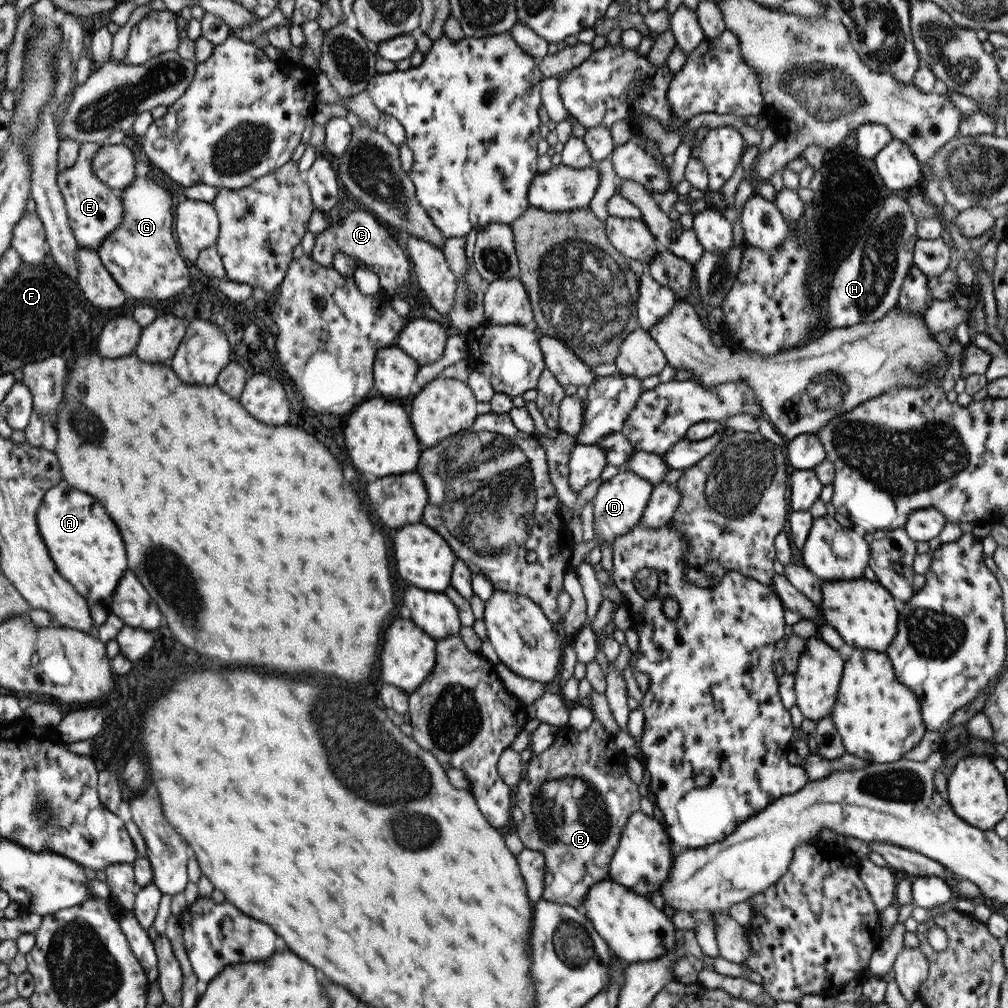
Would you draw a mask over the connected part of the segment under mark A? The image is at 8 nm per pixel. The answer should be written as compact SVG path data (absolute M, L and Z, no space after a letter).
M61 480L44 492L36 510L36 525L55 570L79 597L93 604L106 603L125 570L125 552L121 536L101 504Z

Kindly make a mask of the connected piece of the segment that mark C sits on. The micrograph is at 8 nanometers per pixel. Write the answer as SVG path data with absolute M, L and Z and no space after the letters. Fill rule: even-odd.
M351 211L341 218L340 222L333 222L319 234L316 234L316 241L310 256L314 261L322 265L332 266L331 259L335 252L341 252L355 261L357 265L366 266L378 276L378 285L381 290L393 298L394 290L401 289L408 296L414 296L409 282L411 274L409 271L409 261L403 255L401 248L397 246L394 234L384 226L371 212Z

